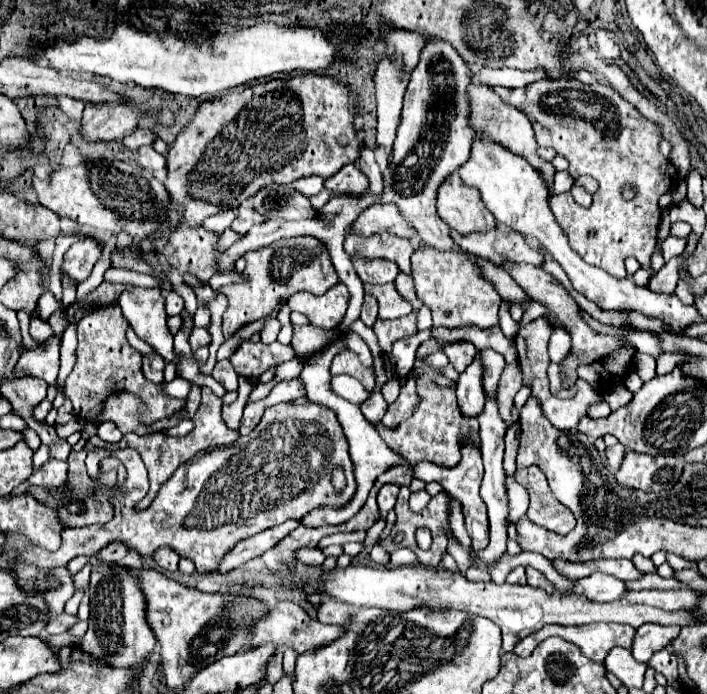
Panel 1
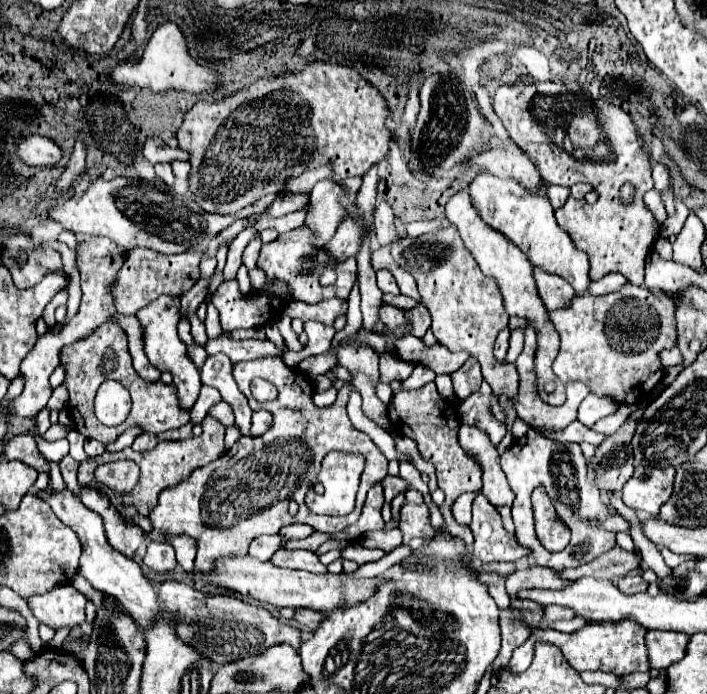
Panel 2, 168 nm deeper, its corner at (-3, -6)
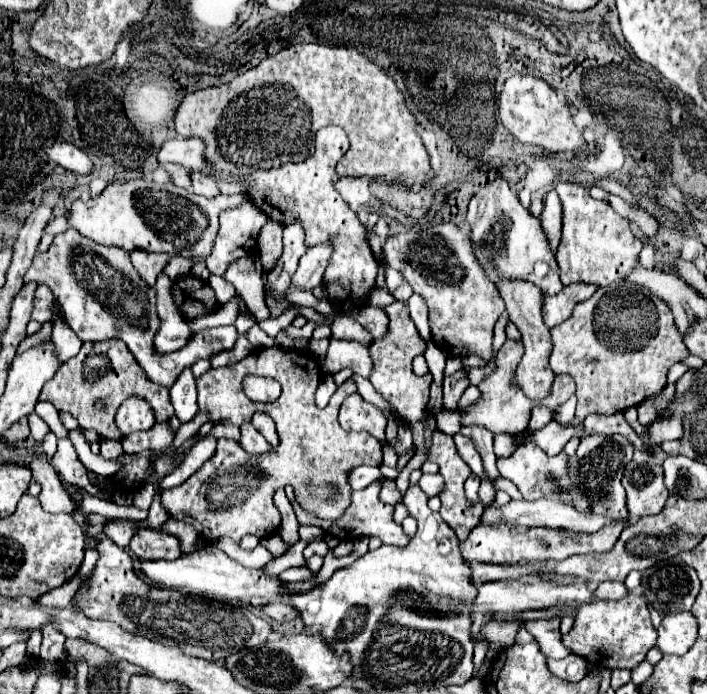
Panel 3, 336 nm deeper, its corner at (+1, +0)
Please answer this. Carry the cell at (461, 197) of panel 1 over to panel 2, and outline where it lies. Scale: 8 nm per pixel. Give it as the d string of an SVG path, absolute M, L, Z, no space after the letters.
M468 190L456 192L448 204L446 204L446 218L450 220L450 224L454 224L466 244L466 248L472 252L472 256L476 258L478 266L482 268L482 272L488 278L494 278L498 282L500 294L504 298L504 308L510 316L518 316L524 318L528 322L528 326L532 326L538 334L538 348L536 348L536 358L534 358L534 372L536 372L536 390L538 396L550 404L550 406L560 406L566 400L566 392L564 392L564 384L558 382L556 374L552 374L552 362L558 354L558 332L554 330L554 324L548 318L548 310L542 306L542 300L538 298L538 288L534 286L534 274L532 274L532 266L528 262L528 258L500 232L492 230L490 226L486 226L480 216L476 214L470 194Z

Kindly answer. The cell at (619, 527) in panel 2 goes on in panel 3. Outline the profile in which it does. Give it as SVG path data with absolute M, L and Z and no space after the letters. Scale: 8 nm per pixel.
M512 500L510 504L502 506L502 508L494 508L488 506L482 514L482 522L484 524L496 524L496 522L504 522L504 524L522 524L522 526L544 526L544 528L564 528L564 530L576 530L576 532L584 532L584 534L594 534L604 526L614 524L614 520L610 516L602 516L596 512L580 512L576 510L572 504L562 502L562 500Z

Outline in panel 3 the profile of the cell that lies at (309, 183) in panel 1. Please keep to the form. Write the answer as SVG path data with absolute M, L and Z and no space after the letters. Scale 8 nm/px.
M175 255L170 259L166 268L164 268L164 273L171 280L176 280L183 275L189 275L195 262L193 259L185 259L179 255Z

